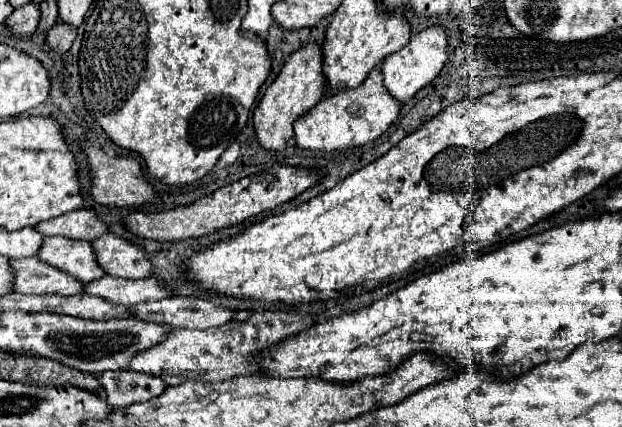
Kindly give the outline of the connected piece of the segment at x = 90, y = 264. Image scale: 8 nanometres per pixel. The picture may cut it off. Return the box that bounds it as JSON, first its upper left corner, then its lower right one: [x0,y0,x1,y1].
[38,236,106,282]

